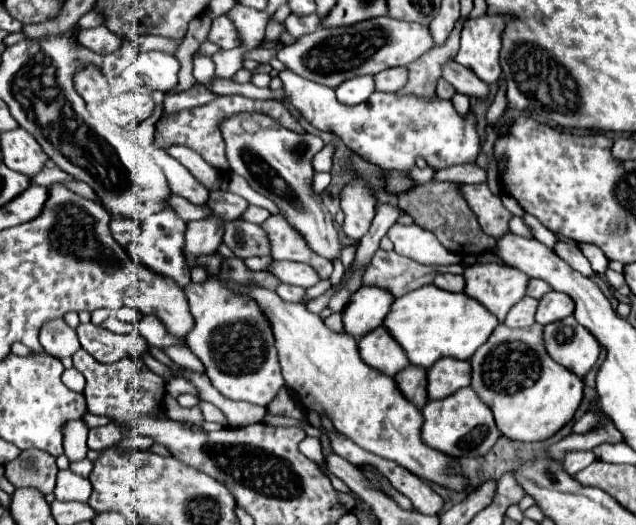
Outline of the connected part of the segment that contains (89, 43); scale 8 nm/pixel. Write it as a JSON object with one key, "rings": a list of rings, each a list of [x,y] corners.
{"rings":[[[96,27],[96,29],[78,29],[76,31],[78,41],[86,45],[88,49],[94,49],[94,53],[112,53],[114,49],[120,49],[118,37],[110,33],[108,27]]]}

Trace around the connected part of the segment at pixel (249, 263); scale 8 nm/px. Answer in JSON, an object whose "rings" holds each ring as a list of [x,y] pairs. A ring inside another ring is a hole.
{"rings":[[[255,256],[244,260],[245,265],[253,271],[260,271],[266,269],[268,265],[272,263],[272,261],[273,261],[272,256],[265,257]]]}

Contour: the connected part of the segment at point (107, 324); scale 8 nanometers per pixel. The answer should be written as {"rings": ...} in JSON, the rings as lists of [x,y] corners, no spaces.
{"rings":[[[108,317],[108,319],[102,323],[102,327],[108,329],[108,331],[112,331],[112,333],[134,333],[134,325],[122,323],[122,321],[114,319],[114,317]]]}

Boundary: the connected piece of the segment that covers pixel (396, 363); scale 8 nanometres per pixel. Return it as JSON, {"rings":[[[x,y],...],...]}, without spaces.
{"rings":[[[376,327],[358,341],[360,357],[374,369],[394,375],[408,365],[408,357],[398,345],[398,341],[386,331],[386,327]]]}

